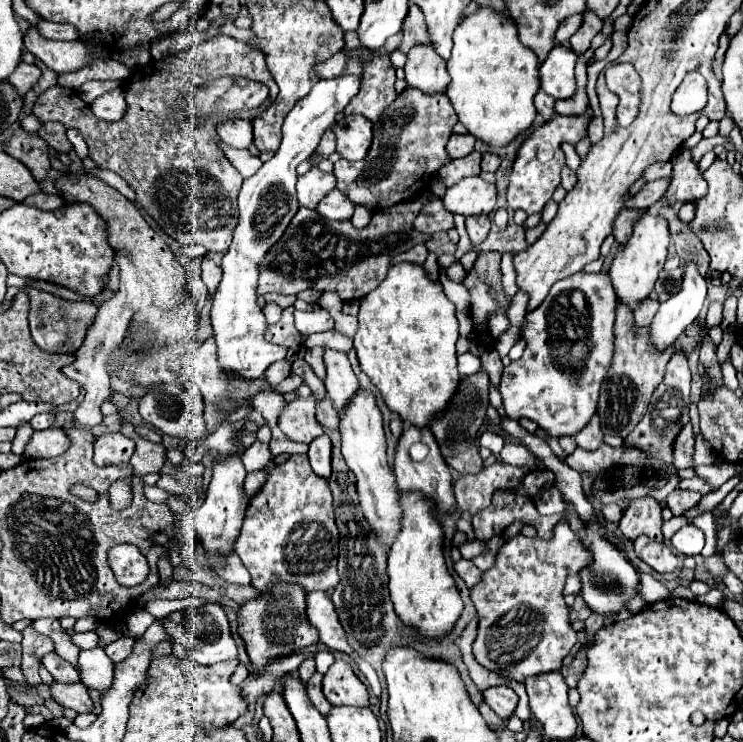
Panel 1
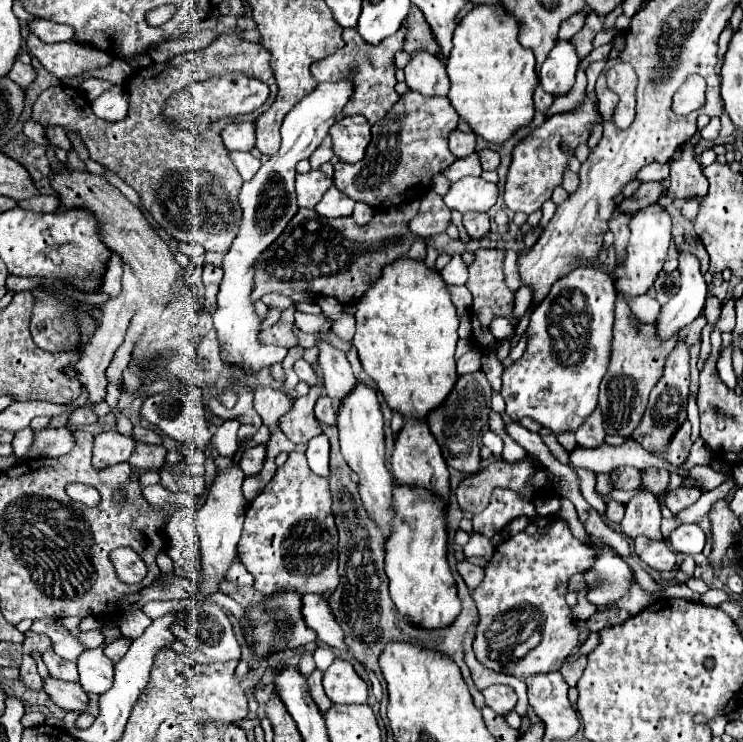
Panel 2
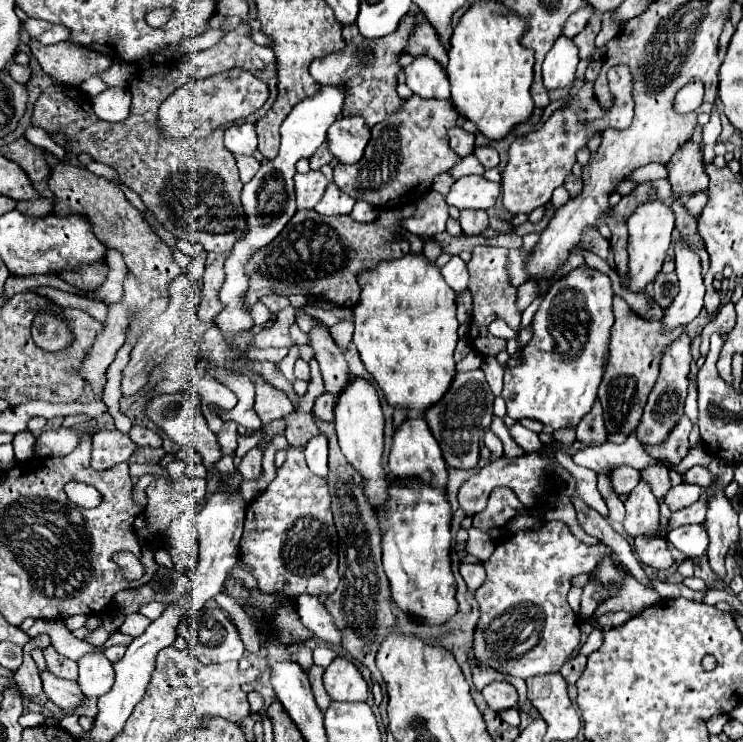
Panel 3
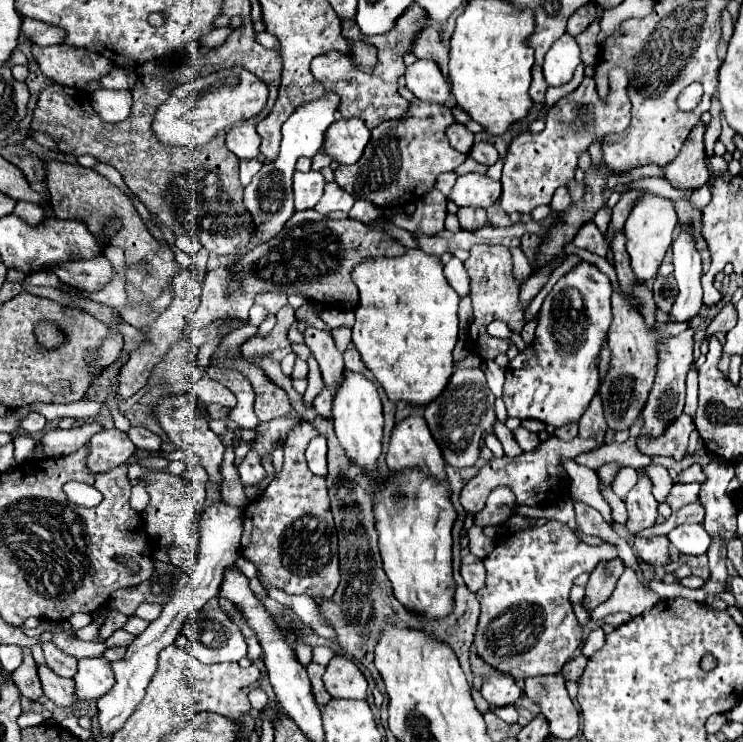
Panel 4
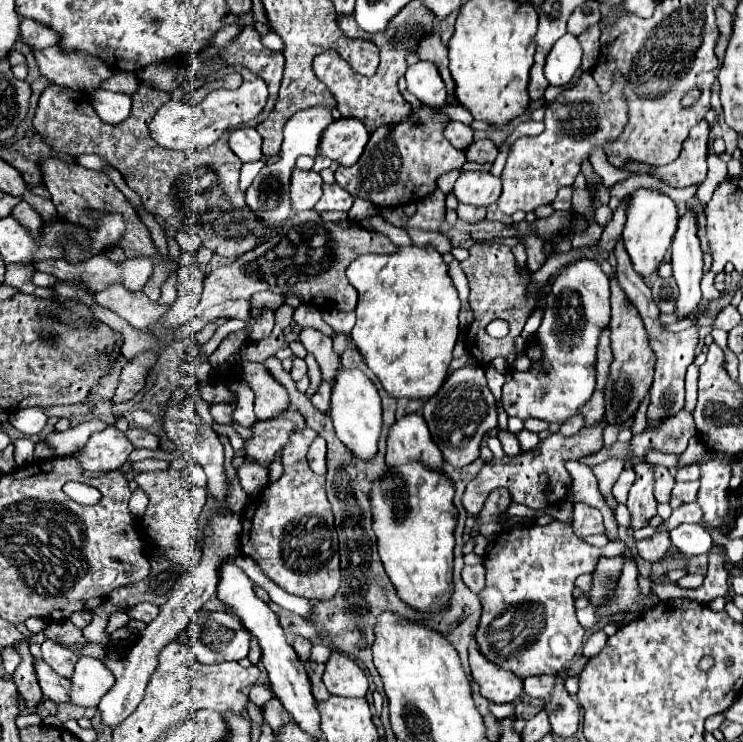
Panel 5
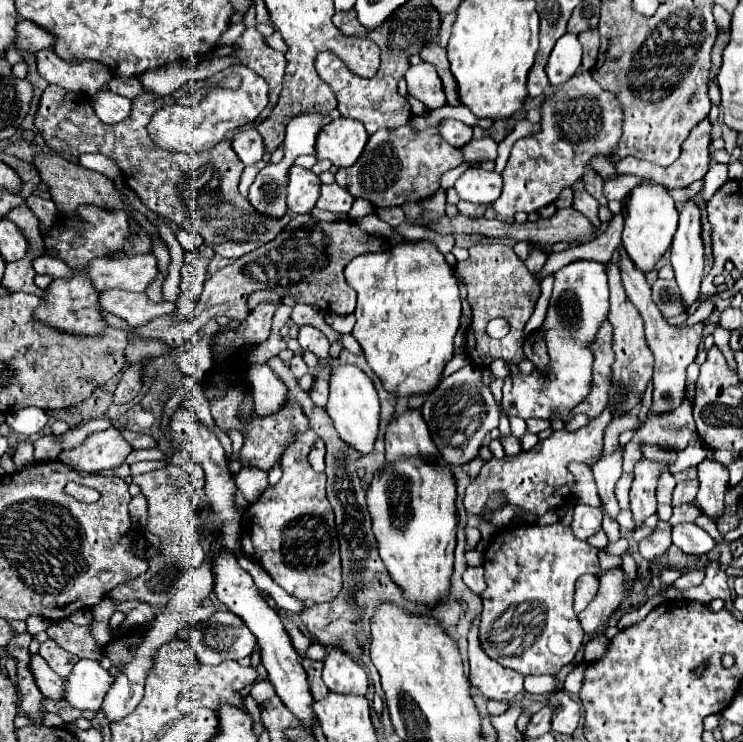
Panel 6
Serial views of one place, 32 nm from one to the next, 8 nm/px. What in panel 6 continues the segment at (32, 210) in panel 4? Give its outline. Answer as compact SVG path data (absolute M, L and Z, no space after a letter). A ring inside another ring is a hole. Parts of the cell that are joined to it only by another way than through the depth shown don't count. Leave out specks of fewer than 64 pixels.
M26 204L14 208L14 210L12 210L8 216L4 216L4 218L8 218L10 222L16 222L16 226L22 226L22 230L24 230L28 242L32 242L32 250L28 250L30 262L32 262L38 254L42 256L42 252L44 252L44 242L42 242L42 240L44 240L44 238L42 238L40 230L38 230L38 220L36 220L36 216L26 208Z

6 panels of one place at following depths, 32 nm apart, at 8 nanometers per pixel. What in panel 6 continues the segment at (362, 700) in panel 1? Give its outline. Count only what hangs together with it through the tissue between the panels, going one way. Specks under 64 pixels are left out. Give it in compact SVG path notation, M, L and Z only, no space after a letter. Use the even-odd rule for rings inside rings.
M326 644L324 648L326 656L322 680L328 686L328 690L338 694L366 694L368 676L364 668L356 660L352 660L346 650L340 650L340 646Z

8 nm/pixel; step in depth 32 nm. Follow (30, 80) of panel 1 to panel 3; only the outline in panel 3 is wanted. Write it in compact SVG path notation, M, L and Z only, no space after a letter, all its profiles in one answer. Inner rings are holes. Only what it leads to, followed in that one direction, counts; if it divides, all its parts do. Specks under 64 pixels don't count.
M10 64L10 74L16 82L26 84L30 78L30 68L28 66L20 66L20 64Z

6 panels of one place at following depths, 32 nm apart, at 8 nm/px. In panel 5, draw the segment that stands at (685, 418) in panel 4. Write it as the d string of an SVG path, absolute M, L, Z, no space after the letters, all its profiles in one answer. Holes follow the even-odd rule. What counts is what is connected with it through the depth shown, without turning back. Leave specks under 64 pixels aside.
M682 408L672 418L664 418L656 422L656 426L646 426L640 434L630 440L632 456L644 456L648 448L656 448L660 452L682 454L688 446L688 440L696 434L692 412Z

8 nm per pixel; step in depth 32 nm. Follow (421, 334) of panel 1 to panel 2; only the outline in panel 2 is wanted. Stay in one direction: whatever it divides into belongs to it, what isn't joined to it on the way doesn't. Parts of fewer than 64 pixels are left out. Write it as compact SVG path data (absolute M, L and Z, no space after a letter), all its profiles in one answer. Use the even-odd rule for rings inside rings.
M400 258L382 266L380 276L356 304L354 318L356 334L352 344L388 406L408 418L424 420L430 410L440 406L458 378L454 360L458 318L440 272L414 258Z

